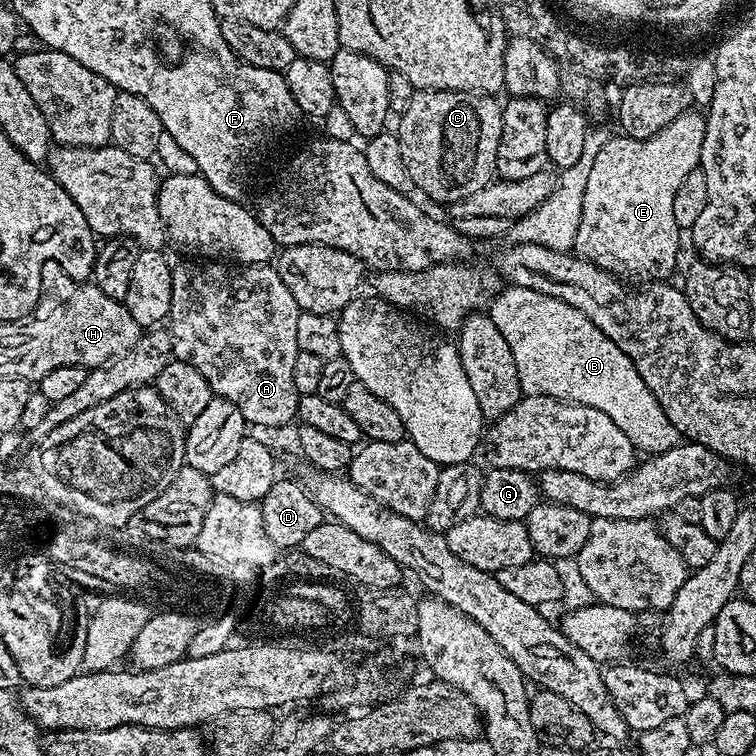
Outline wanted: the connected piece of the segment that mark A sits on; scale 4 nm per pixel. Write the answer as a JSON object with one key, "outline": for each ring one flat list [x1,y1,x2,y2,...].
{"outline":[[188,258,185,264,179,265,177,263,173,267,170,310,166,321,168,333,172,335,172,356,190,366,194,366,194,370,198,370,198,374,202,374,202,378,206,378,212,393,221,400,234,402,234,406,238,406,242,418,249,425,257,424,260,428,280,428,283,424,288,424,291,420,295,421,297,419,296,411,298,410,301,394,294,386,294,358,301,351,298,346,298,318,300,313,298,302,294,302,294,294,290,294,286,282,282,282,282,278,277,274,275,267,266,264,197,262,192,258]]}

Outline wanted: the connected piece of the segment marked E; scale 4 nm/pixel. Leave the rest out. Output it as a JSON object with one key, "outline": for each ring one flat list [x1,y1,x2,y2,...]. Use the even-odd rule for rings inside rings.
{"outline":[[689,110,684,112,678,118,674,118,674,122,670,122,670,126,666,126,658,134,654,134,645,140,630,138,623,134,613,135,604,143,602,150,598,150,598,158,594,158,594,167,590,169,590,178,586,182,586,194,582,198,582,222,578,222,578,236,574,245,575,255,597,264,602,270,620,277,625,282,664,282,671,277,668,275,676,268,676,255,680,252,680,236,682,236,682,229,678,226,678,222,674,222,674,194,678,190,678,186,682,186,686,174,699,169,702,138,706,138,706,119,701,113,699,116,696,112,699,111]]}

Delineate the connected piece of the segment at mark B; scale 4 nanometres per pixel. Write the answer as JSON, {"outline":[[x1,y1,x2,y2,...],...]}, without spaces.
{"outline":[[504,286,500,293,493,295,490,300,490,307,487,309,489,318,498,326,502,338,510,345,510,351,514,353,514,366,518,366,518,382,521,393,525,396,549,396,555,400,562,400,565,404,581,404,590,406,594,410,602,410,613,420,614,426,630,438,630,442,641,453,655,454,665,452,681,443,682,437,674,422,666,418,662,406,658,406,658,398,650,394,650,386,642,382,642,374,634,370,634,362,610,342,574,306,562,302,558,298,550,298,546,294,538,294,538,290,526,290,525,288,514,288]]}

